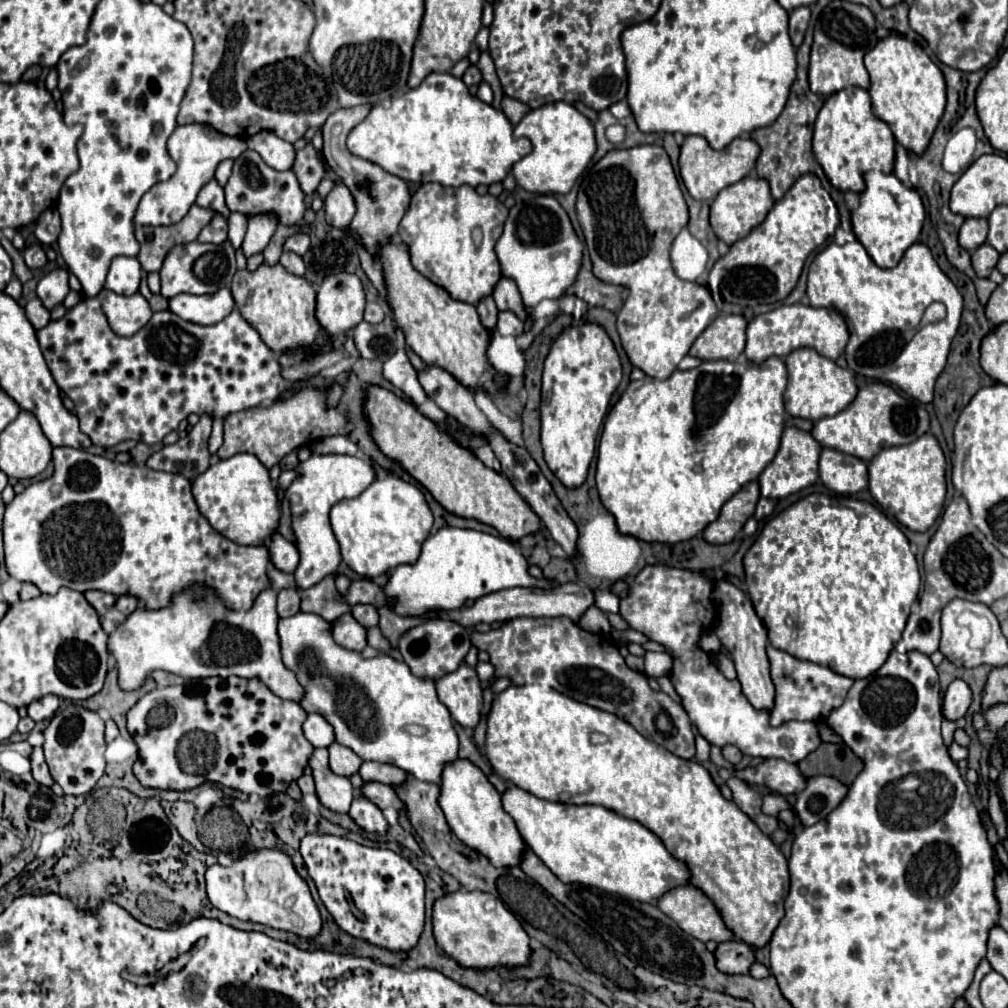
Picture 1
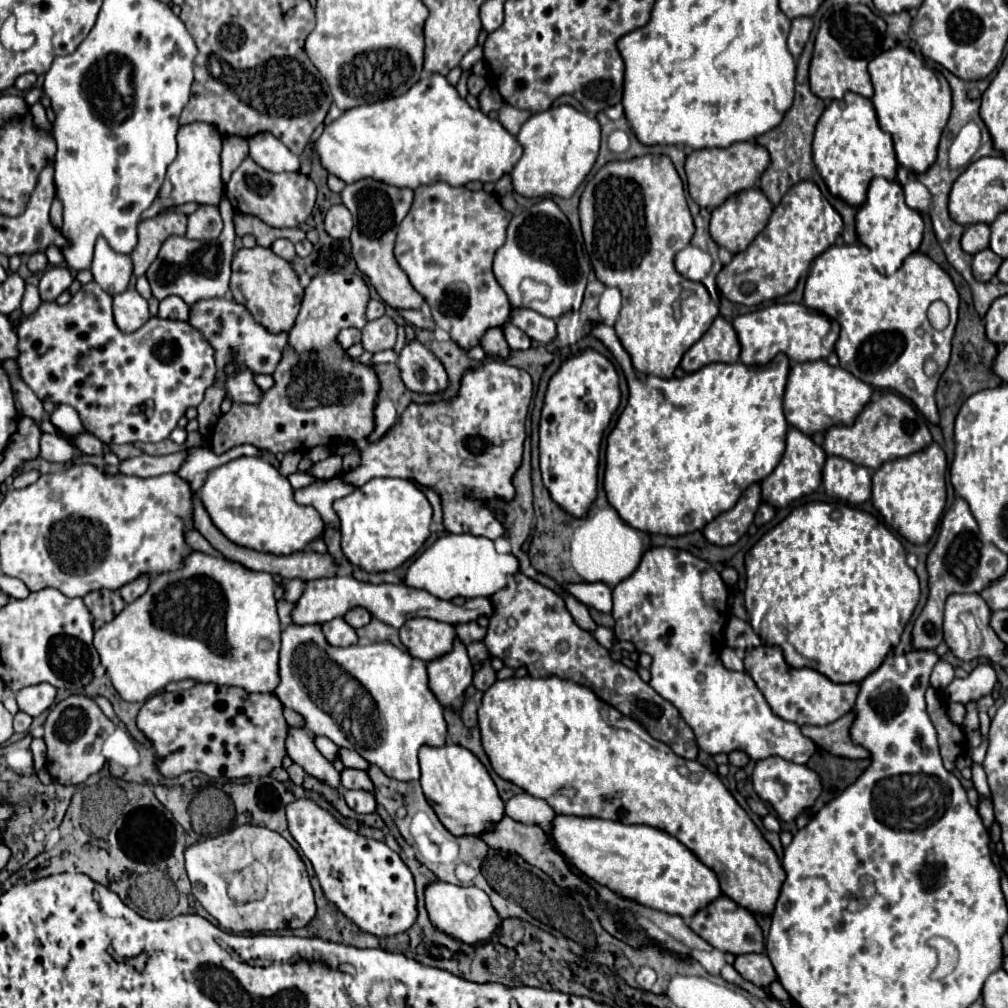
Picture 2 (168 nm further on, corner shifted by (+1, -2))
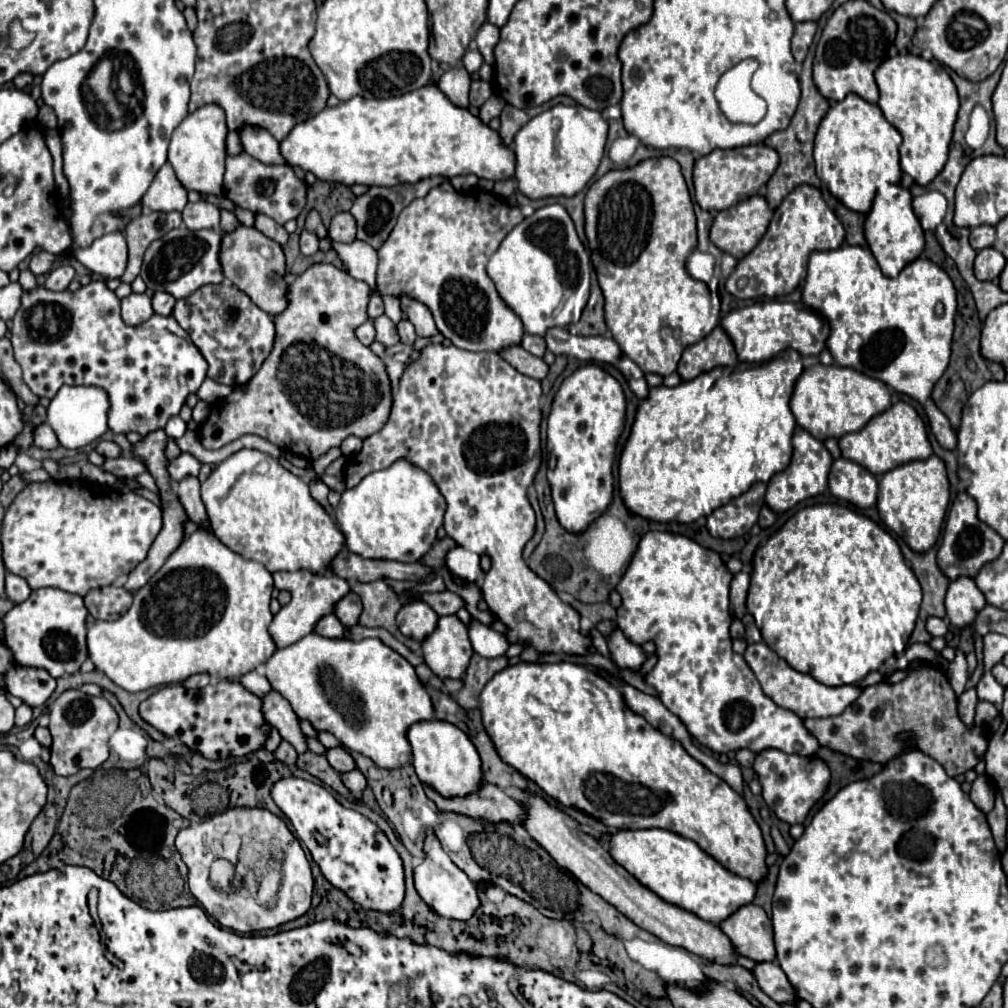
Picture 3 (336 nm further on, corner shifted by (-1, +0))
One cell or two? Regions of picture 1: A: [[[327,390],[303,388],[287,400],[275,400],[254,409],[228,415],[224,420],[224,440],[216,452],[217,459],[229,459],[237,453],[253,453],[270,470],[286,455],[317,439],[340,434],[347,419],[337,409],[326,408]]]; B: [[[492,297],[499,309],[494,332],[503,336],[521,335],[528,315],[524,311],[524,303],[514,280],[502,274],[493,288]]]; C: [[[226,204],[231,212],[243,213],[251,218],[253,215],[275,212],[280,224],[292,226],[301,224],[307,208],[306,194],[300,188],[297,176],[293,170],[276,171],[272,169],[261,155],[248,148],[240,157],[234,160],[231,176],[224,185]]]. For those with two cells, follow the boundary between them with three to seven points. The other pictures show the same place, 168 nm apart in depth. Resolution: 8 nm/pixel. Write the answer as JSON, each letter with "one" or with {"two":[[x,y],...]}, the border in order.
{"A":"one","B":{"two":[[499,311],[507,309],[523,320]]},"C":"one"}

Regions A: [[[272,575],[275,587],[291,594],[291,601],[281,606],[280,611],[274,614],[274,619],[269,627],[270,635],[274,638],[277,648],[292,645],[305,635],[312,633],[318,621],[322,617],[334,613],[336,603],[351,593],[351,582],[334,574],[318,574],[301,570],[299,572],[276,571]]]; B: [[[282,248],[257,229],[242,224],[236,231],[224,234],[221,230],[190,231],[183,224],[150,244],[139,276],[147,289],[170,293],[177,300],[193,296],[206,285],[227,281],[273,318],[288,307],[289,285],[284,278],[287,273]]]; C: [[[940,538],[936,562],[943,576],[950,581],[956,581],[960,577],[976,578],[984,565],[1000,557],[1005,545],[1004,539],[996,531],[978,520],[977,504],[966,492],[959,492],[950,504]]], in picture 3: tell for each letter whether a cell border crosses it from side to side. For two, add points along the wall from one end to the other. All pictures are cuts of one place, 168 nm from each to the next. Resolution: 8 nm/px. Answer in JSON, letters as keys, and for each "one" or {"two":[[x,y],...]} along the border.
{"A":"one","B":{"two":[[223,234],[221,236],[219,261],[222,274],[226,280]]},"C":"one"}

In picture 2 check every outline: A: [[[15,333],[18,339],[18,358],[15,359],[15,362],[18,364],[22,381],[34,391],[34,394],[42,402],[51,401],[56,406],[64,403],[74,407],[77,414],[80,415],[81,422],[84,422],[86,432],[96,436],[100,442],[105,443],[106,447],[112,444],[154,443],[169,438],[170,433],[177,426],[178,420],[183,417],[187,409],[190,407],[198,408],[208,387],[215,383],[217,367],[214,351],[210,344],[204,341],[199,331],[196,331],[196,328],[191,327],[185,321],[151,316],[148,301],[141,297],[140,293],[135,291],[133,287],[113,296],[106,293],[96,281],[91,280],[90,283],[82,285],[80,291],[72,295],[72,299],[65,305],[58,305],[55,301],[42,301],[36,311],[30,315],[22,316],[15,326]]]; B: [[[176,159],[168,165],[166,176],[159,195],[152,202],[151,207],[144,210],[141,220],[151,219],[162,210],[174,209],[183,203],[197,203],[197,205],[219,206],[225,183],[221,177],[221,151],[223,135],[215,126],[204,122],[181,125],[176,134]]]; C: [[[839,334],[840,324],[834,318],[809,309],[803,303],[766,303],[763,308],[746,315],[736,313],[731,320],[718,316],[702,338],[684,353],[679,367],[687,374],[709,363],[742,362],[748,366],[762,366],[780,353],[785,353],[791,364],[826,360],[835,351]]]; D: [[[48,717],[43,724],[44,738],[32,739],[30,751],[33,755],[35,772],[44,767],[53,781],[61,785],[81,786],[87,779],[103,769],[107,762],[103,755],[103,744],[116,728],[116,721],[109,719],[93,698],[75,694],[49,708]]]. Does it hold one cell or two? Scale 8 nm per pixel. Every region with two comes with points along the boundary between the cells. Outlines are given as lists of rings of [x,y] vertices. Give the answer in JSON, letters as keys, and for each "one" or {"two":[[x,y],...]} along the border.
{"A":{"two":[[113,296],[112,316],[115,324],[122,331],[132,332],[142,326],[151,316]]},"B":"one","C":{"two":[[730,320],[739,343],[739,361]]},"D":{"two":[[44,738],[43,740],[46,745],[45,766]]}}

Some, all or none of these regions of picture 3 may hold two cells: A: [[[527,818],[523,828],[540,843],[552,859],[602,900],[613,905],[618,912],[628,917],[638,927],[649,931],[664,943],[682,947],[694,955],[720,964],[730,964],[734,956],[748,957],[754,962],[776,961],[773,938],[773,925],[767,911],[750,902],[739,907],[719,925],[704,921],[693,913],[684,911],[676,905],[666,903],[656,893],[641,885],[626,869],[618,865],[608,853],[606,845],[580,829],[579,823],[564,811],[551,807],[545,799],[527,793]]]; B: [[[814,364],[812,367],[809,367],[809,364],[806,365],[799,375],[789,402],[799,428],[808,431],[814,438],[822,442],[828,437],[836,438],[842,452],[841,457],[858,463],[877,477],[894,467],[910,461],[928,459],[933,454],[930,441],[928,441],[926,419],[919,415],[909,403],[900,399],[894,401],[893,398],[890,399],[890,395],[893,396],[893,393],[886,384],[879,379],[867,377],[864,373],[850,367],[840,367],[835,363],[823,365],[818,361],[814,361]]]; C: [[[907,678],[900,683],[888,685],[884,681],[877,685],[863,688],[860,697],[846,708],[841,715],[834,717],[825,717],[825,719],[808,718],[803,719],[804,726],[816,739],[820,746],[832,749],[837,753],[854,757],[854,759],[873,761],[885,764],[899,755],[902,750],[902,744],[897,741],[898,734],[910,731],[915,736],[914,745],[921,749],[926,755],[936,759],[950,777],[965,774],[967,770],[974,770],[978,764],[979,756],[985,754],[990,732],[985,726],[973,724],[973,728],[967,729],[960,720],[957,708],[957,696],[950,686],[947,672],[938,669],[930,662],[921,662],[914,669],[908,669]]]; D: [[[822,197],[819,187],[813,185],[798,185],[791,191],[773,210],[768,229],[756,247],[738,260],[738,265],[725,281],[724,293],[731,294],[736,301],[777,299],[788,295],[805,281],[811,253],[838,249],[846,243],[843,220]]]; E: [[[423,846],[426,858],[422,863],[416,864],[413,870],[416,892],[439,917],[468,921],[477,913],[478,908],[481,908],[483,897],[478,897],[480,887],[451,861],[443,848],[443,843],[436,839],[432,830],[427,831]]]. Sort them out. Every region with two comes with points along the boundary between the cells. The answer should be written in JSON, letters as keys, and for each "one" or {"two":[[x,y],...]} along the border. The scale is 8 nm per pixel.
{"A":{"two":[[718,925],[717,927],[729,940],[736,955]]},"B":{"two":[[892,400],[885,409],[872,416],[860,428],[846,432],[837,439]]},"C":"one","D":"one","E":"one"}

